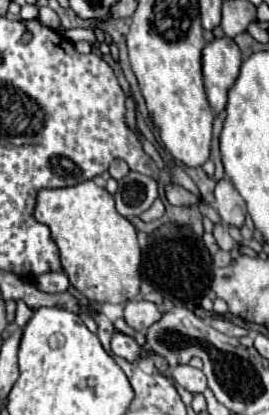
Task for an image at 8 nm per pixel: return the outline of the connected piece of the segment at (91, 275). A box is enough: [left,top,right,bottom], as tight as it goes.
[34,180,140,304]

